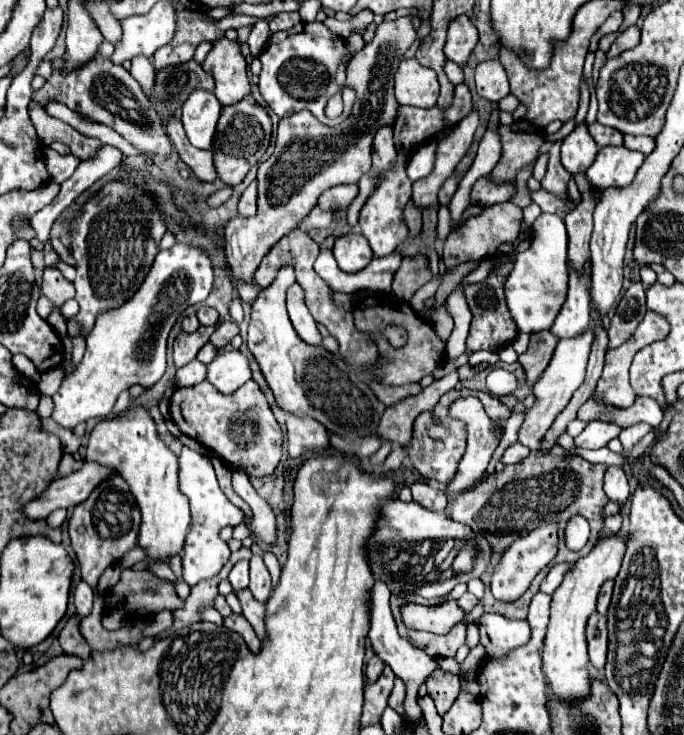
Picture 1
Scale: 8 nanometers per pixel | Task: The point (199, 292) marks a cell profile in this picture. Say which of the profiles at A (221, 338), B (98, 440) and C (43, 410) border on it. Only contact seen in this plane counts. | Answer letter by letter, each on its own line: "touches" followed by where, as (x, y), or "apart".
A: apart
B: touches (103, 418)
C: touches (53, 406)

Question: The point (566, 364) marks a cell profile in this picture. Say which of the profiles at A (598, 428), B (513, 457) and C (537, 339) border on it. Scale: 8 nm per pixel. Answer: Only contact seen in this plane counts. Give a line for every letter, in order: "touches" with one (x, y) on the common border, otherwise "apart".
A: apart
B: touches (524, 445)
C: touches (548, 364)

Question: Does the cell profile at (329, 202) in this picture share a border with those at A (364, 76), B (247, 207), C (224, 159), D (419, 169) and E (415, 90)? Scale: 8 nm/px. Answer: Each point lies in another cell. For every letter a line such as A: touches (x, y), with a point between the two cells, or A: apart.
A: touches (333, 186)
B: apart
C: apart
D: apart
E: apart

